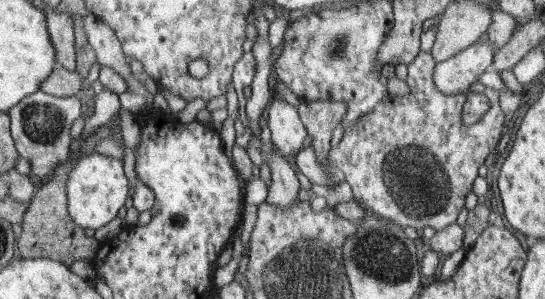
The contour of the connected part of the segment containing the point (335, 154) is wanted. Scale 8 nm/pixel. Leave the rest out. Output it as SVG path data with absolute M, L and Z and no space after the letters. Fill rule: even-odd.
M421 50L415 56L415 59L409 65L407 65L408 73L406 82L411 89L410 96L386 97L383 101L381 101L381 103L376 105L376 108L373 111L370 111L364 115L365 119L361 118L356 125L350 127L349 129L345 129L340 144L337 147L331 146L329 153L326 156L326 163L320 162L312 145L299 151L296 156L296 163L302 174L310 181L310 183L314 183L315 185L329 186L337 185L343 180L348 181L354 193L353 201L359 202L368 213L377 215L378 217L383 217L384 219L390 220L391 222L401 225L402 227L415 227L415 229L420 232L424 227L433 227L435 230L442 230L446 226L453 224L458 218L459 212L464 208L466 195L472 191L473 181L475 181L475 177L478 176L477 169L479 169L479 167L485 163L486 157L491 152L496 152L495 147L499 143L501 131L503 131L505 123L505 113L501 110L498 104L500 92L495 91L493 88L485 87L479 81L475 82L465 91L459 92L457 94L447 95L442 91L439 91L437 84L433 79L436 65L437 62L432 56L432 53L430 51L424 52ZM468 93L483 93L483 95L486 95L490 101L489 111L472 126L465 126L465 124L461 125L461 113L463 113L463 105L465 105L465 100L467 99Z

